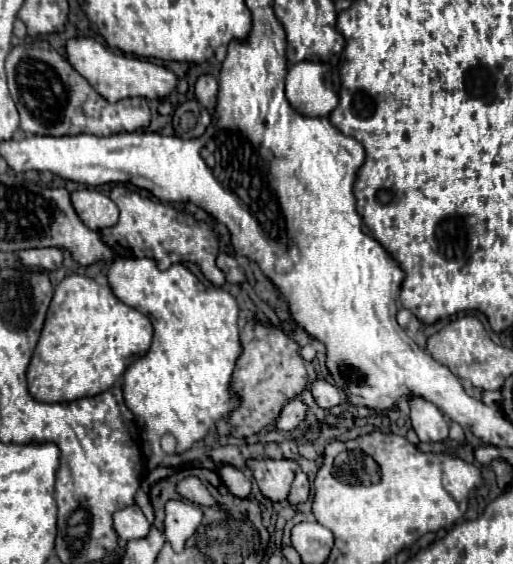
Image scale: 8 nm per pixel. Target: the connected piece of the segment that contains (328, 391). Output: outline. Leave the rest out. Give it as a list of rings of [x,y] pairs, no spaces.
[[[318,378],[318,380],[314,380],[310,384],[310,392],[312,392],[312,396],[314,396],[314,400],[316,400],[316,404],[320,408],[334,408],[334,406],[338,406],[342,402],[340,390],[336,386],[328,384],[322,378]]]

